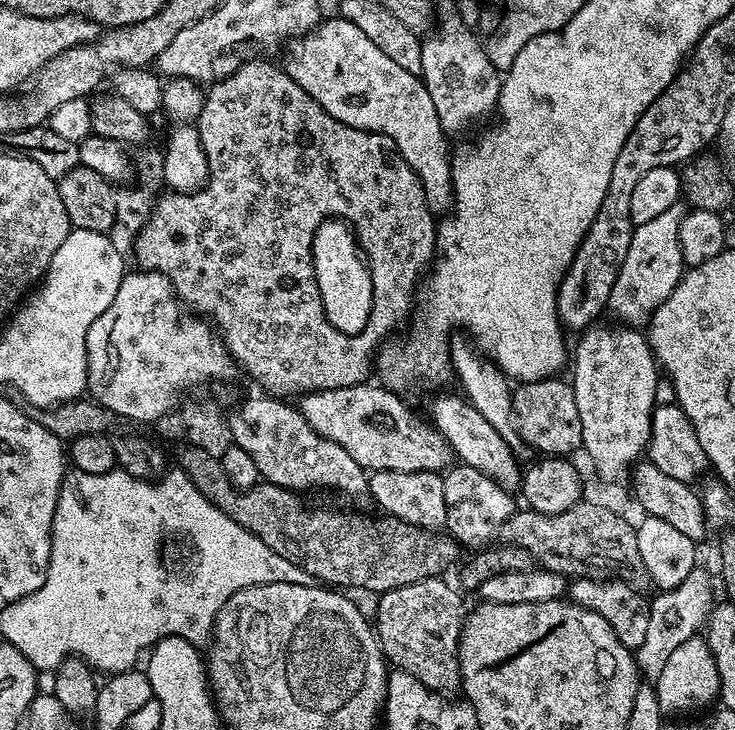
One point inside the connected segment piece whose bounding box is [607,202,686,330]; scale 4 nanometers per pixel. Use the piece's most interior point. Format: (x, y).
(654, 265)

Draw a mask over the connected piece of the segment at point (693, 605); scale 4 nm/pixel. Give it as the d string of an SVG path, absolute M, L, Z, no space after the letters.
M698 566L690 574L686 574L686 578L678 586L665 592L657 591L655 595L648 605L650 623L646 630L646 642L642 642L642 646L635 649L634 655L635 658L664 658L667 662L670 654L682 642L697 635L705 625L708 613L714 607L712 580L704 566Z

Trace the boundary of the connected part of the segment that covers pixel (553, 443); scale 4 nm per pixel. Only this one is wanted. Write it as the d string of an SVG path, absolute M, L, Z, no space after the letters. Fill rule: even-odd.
M549 378L539 380L533 384L520 384L512 392L512 419L516 425L516 432L520 435L521 441L532 448L537 448L540 454L547 454L549 457L559 457L561 454L572 454L576 448L582 445L582 421L578 415L578 402L574 402L574 390L567 379Z

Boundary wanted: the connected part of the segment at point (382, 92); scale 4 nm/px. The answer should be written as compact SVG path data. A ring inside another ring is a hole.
M339 18L321 19L312 31L305 36L298 36L287 45L288 53L284 56L282 67L326 114L338 118L338 122L346 122L346 126L377 132L396 143L396 149L406 158L410 170L418 174L426 194L426 206L434 214L444 214L451 209L454 203L454 189L452 187L452 162L450 147L444 142L446 133L438 122L438 110L434 110L434 101L430 98L430 90L426 90L420 76L410 74L410 70L402 70L398 62L393 62L388 55L382 54L354 22Z

